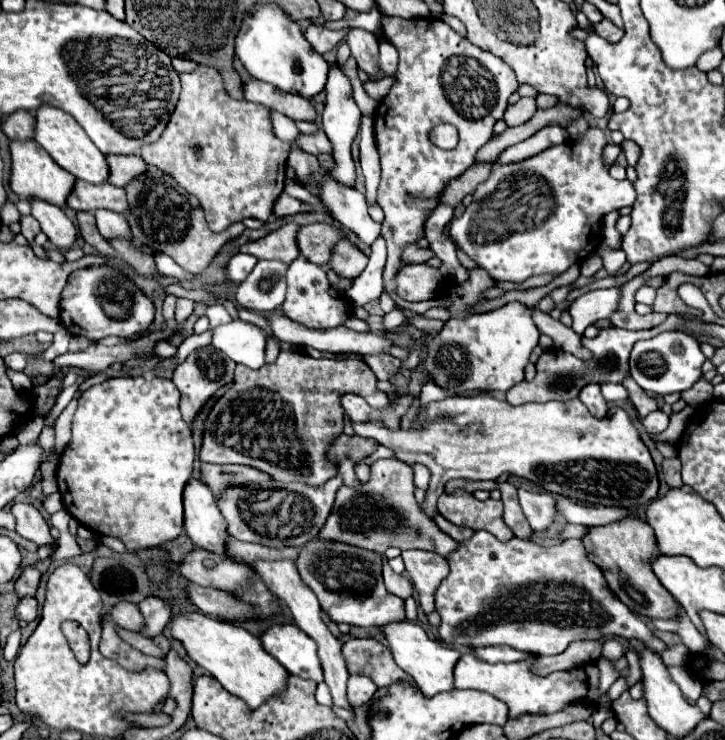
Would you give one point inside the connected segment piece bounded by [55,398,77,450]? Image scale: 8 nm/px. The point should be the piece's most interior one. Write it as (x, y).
(63, 424)

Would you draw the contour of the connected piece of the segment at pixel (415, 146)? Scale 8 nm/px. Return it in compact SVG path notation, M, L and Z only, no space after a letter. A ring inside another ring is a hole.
M387 16L383 18L383 34L399 50L399 70L395 74L397 80L391 92L383 98L383 102L379 102L373 116L377 150L381 156L381 184L377 204L385 212L381 234L387 242L387 264L383 280L391 282L395 278L395 270L403 264L403 248L423 238L423 222L427 214L437 206L437 194L451 178L459 176L475 162L475 154L493 136L493 126L499 118L503 118L503 112L507 110L507 100L519 88L519 82L515 80L511 66L503 64L499 56L471 44L465 36L459 36L451 26L437 18L405 20ZM439 124L451 124L457 128L459 144L453 150L441 150L431 142L429 134Z

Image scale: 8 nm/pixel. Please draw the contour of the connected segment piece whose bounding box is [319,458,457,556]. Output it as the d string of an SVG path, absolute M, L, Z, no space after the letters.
M377 460L371 464L371 480L361 488L347 488L341 486L337 492L337 500L327 524L319 532L319 540L333 540L351 544L363 550L381 552L389 546L405 548L419 548L429 550L439 556L449 556L455 552L457 542L443 534L437 524L425 516L419 504L413 498L413 470L403 464L401 460Z

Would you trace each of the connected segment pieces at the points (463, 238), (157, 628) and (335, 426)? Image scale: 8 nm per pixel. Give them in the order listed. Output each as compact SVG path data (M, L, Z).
M589 128L587 134L583 138L579 138L577 142L569 142L569 144L561 144L561 146L553 146L553 148L547 148L547 152L539 152L537 156L531 156L519 164L507 164L507 166L497 166L491 174L491 178L487 182L483 182L475 192L473 192L473 202L467 206L465 214L457 220L451 222L451 236L457 240L457 244L477 262L477 266L485 268L495 280L507 280L507 282L523 282L527 280L529 276L535 276L535 274L561 274L565 272L571 264L587 258L589 254L593 254L599 246L599 240L601 240L601 218L613 210L619 210L623 206L631 206L635 202L635 190L633 190L633 184L629 180L615 180L609 176L609 168L603 166L603 160L601 160L601 152L603 152L603 146L605 146L605 134L599 130L599 128Z
M153 594L147 596L139 604L139 610L143 612L145 618L145 630L141 632L143 636L151 636L151 638L157 636L171 620L171 602L161 596L153 596Z
M283 352L277 362L265 364L255 372L237 364L231 388L217 398L203 424L203 446L199 450L201 462L213 464L247 464L273 476L277 482L303 482L309 486L321 486L337 474L337 464L325 460L325 448L333 436L343 430L343 410L339 396L353 392L365 398L371 408L383 410L391 404L389 396L377 388L377 376L367 368L363 360L315 360L301 352Z

